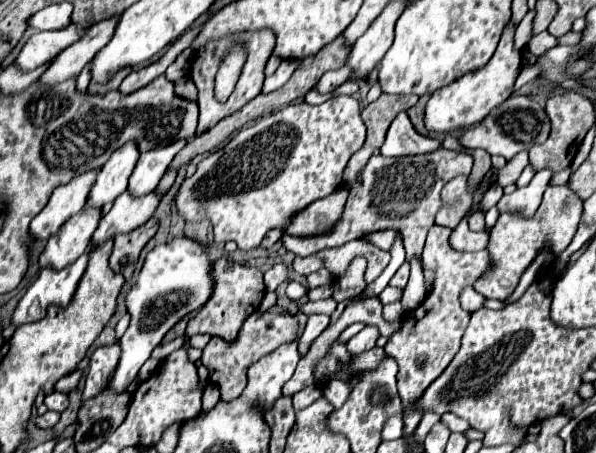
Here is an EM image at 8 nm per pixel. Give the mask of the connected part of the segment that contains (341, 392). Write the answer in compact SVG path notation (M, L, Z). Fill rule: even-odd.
M331 380L327 386L323 386L323 394L325 398L335 406L335 408L341 408L347 400L347 394L349 392L349 384L341 382L341 380Z

